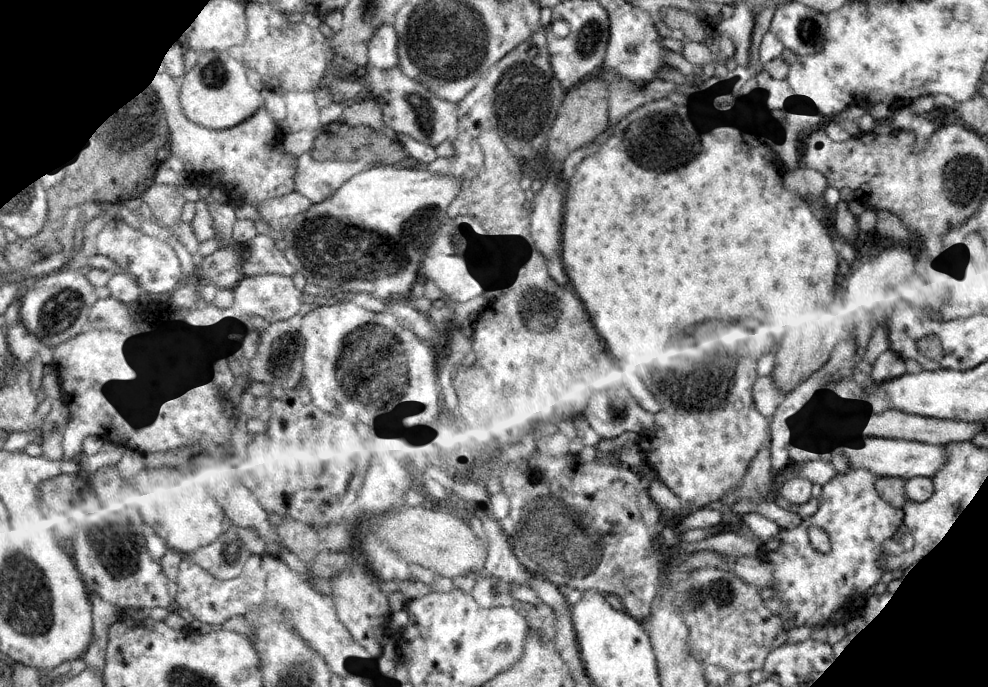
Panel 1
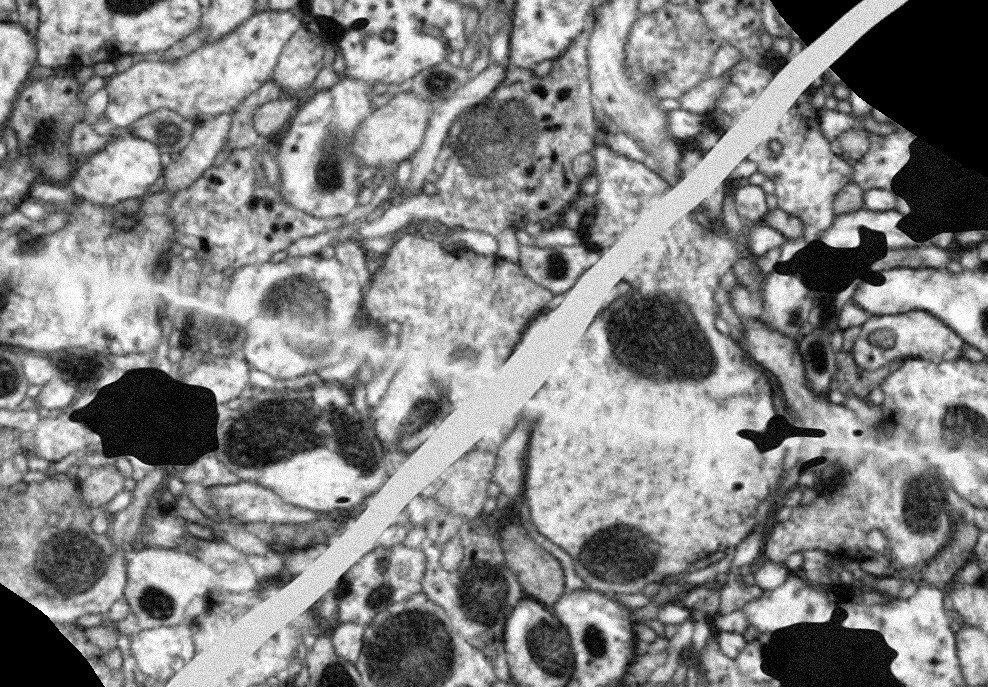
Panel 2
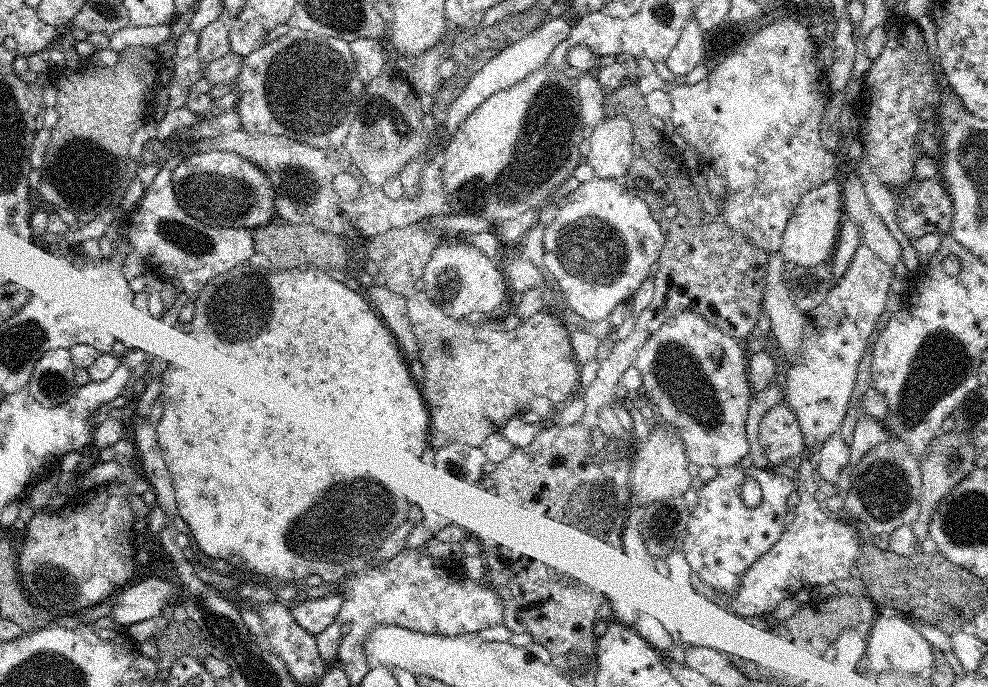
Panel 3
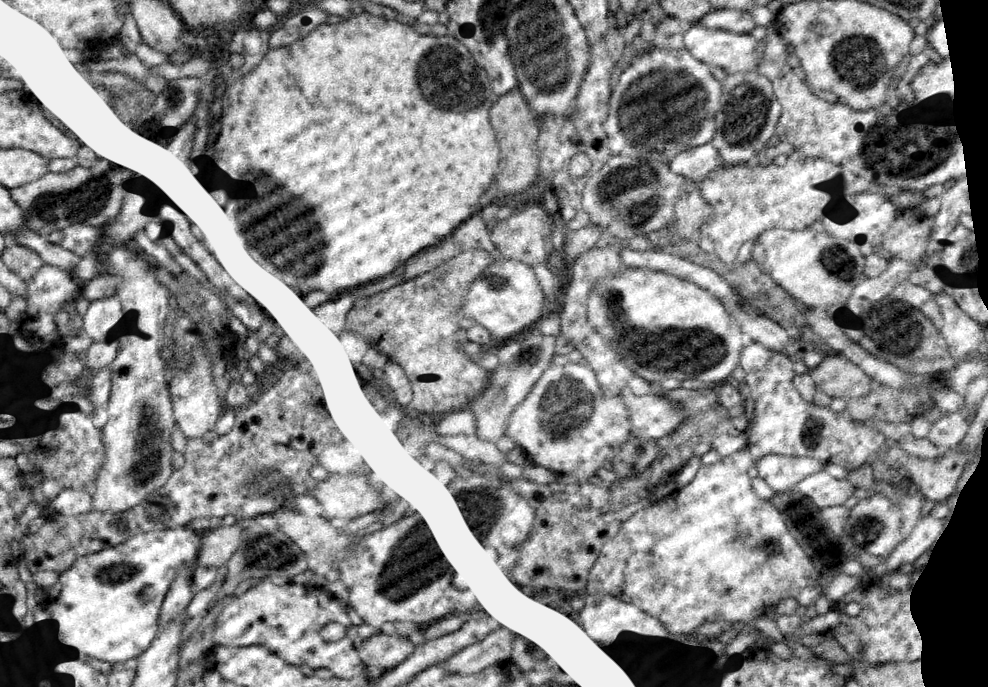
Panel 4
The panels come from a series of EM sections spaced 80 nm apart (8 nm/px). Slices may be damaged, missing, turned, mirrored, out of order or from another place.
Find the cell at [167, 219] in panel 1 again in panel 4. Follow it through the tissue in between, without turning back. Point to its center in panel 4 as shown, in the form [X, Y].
[837, 377]

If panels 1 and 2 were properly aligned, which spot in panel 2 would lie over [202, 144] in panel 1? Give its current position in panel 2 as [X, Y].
[141, 534]

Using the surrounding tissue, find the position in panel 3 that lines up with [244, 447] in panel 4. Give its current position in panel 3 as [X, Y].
[530, 567]

